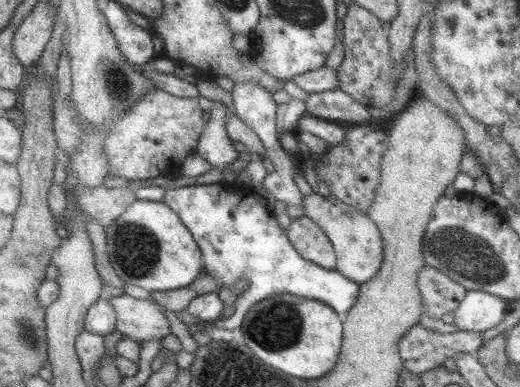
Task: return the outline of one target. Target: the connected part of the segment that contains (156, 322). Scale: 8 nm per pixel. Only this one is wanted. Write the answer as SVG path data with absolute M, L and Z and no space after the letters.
M125 293L111 296L107 301L115 311L115 329L126 338L143 343L169 334L169 322L159 305Z

